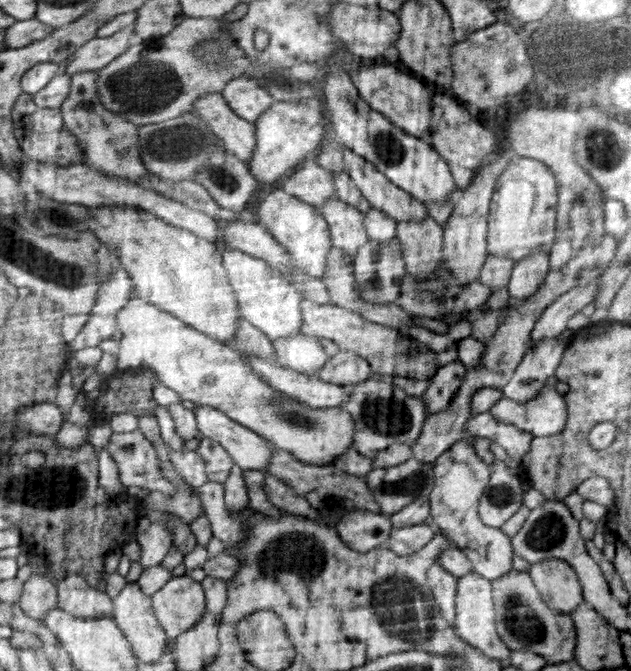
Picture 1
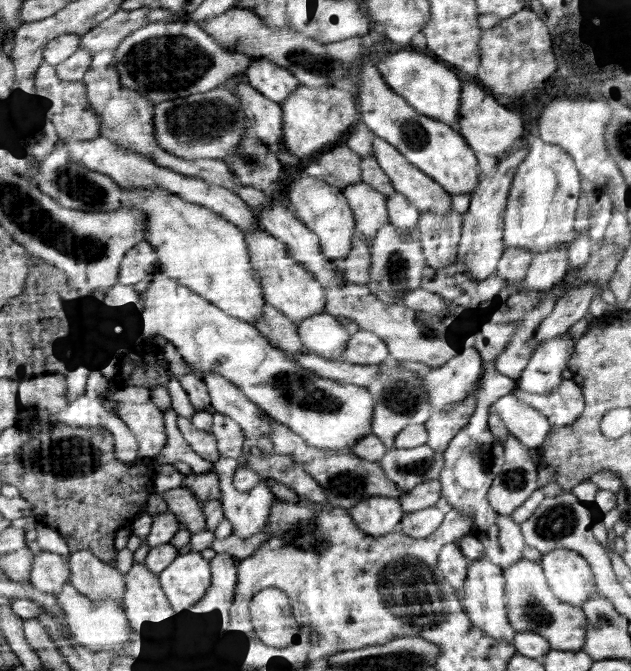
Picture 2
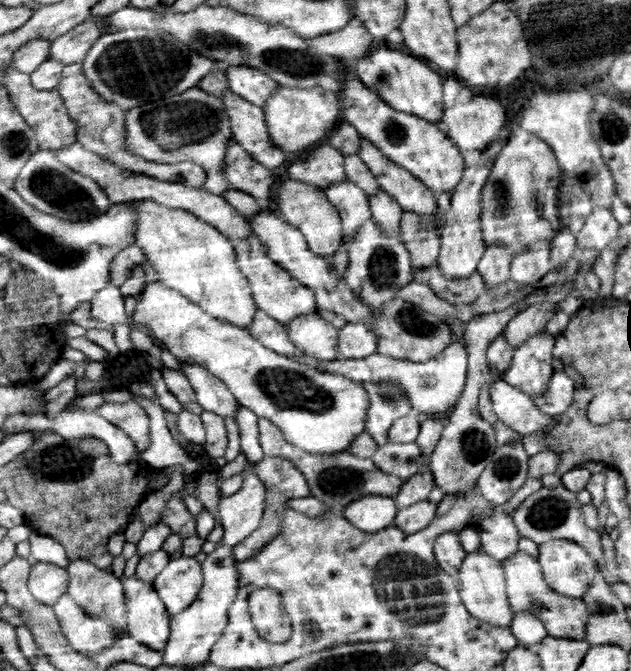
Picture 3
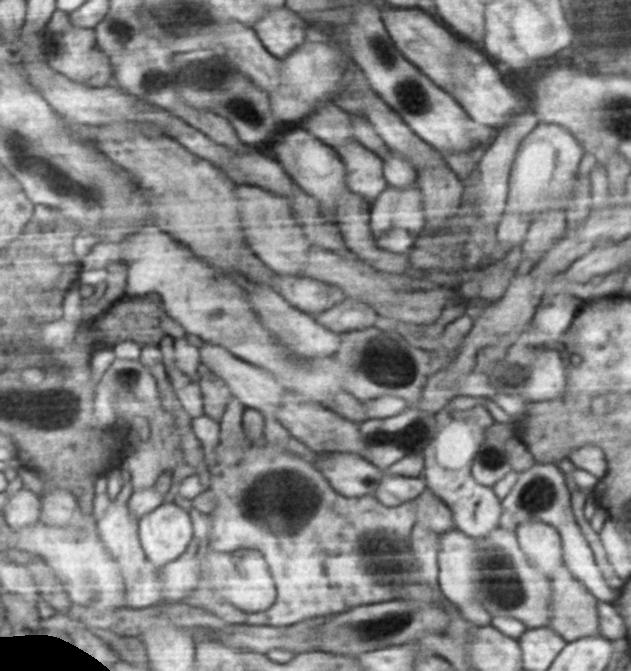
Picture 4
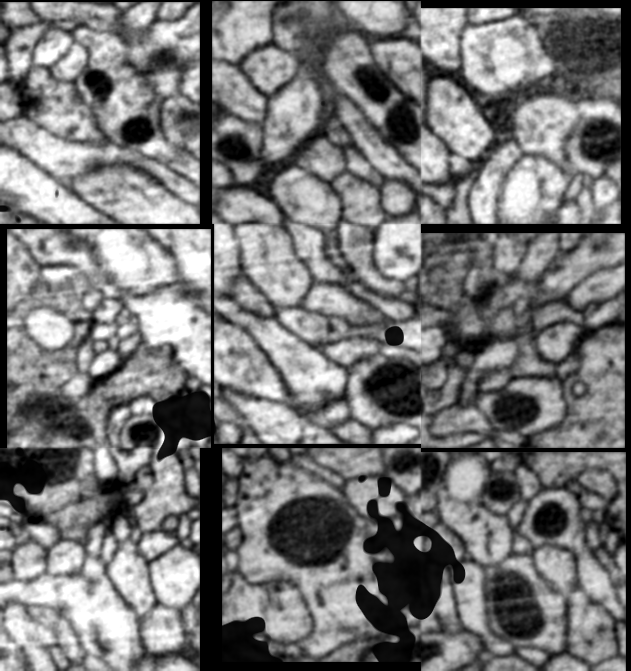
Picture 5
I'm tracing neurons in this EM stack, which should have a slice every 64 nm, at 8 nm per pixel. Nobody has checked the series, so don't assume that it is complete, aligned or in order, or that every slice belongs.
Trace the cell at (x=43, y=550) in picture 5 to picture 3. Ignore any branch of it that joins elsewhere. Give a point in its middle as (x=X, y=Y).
(x=50, y=582)

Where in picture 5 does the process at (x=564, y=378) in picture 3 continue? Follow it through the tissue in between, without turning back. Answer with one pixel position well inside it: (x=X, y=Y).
(x=529, y=406)

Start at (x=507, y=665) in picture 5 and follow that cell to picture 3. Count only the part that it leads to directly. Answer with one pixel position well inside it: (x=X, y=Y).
(x=523, y=669)

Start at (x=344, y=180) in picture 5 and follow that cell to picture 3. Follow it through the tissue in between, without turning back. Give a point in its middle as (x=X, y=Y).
(x=353, y=205)

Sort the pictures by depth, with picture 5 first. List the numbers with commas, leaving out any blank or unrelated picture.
5, 4, 1, 2, 3

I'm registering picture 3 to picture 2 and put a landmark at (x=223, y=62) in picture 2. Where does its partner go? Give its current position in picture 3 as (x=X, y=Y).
(x=198, y=63)

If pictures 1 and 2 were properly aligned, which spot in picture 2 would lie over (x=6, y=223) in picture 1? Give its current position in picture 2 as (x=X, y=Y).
(x=26, y=193)

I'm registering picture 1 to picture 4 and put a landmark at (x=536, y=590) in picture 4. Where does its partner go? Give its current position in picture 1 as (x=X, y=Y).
(x=554, y=624)

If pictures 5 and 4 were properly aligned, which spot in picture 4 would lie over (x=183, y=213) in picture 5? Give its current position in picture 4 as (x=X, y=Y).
(x=195, y=167)

